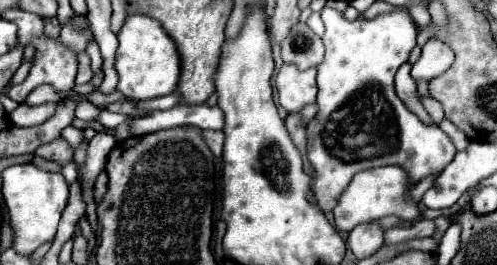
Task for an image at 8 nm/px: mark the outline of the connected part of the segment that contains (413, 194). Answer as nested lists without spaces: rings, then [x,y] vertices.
[[[427,177],[427,179],[425,179],[425,181],[421,181],[417,187],[413,187],[413,189],[409,191],[411,201],[413,201],[413,203],[419,203],[419,201],[421,201],[421,197],[423,197],[423,193],[425,193],[425,191],[427,191],[427,189],[433,185],[433,181],[435,181],[435,179]]]

